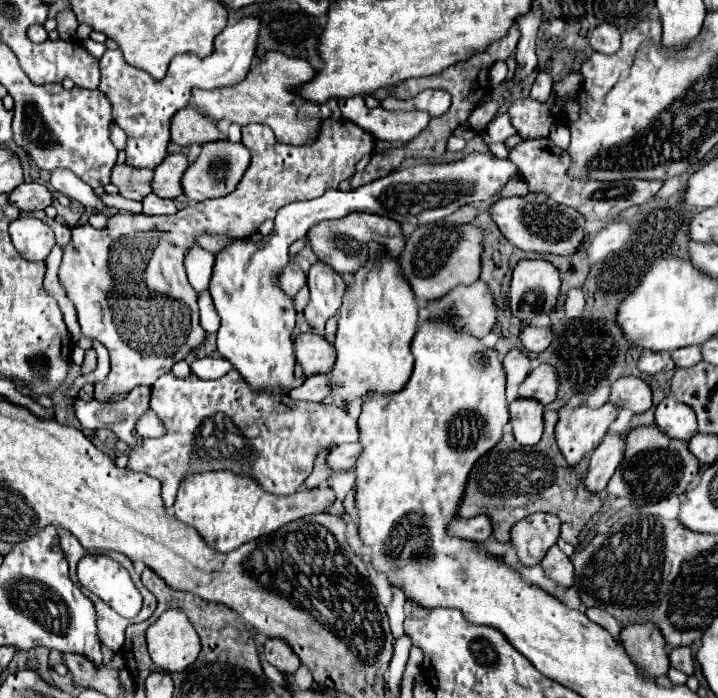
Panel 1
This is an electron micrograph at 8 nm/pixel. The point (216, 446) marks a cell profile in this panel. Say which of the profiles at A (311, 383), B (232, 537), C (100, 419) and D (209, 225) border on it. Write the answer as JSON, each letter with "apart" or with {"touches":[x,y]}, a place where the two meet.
{"A":{"touches":[303,400]},"B":{"touches":[237,474]},"C":{"touches":[149,396]},"D":{"touches":[159,377]}}

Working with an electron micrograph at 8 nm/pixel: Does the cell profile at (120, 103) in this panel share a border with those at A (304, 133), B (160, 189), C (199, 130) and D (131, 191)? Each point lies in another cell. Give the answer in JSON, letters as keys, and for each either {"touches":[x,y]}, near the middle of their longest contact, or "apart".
{"A":{"touches":[221,87]},"B":{"touches":[161,161]},"C":{"touches":[172,118]},"D":{"touches":[138,167]}}

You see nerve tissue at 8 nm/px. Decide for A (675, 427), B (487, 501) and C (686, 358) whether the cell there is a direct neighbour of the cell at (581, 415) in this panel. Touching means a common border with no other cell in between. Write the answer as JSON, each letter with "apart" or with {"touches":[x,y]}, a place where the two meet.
{"A":"apart","B":{"touches":[560,450]},"C":"apart"}

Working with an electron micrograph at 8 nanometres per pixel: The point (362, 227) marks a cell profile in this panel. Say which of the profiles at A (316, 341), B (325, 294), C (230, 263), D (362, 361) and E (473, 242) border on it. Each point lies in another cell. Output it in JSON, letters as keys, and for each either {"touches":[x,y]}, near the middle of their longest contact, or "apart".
{"A":"apart","B":{"touches":[332,267]},"C":{"touches":[351,213]},"D":{"touches":[367,254]},"E":{"touches":[403,249]}}

